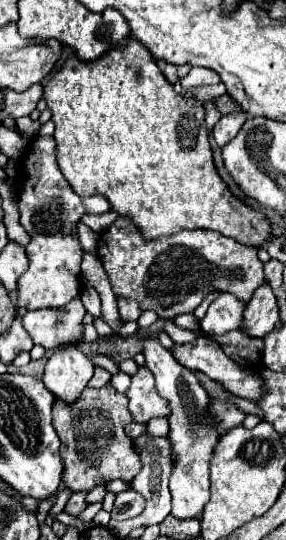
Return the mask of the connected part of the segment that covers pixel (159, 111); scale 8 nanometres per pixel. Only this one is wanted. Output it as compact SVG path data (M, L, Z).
M129 38L125 46L111 48L91 62L83 62L77 56L67 58L45 86L43 100L47 102L51 122L55 124L53 138L57 142L59 168L79 196L107 196L111 210L131 216L149 240L175 234L183 228L205 228L247 246L265 244L269 236L267 218L263 212L251 210L237 200L213 166L203 102L177 94L157 66L157 60L145 52L143 44Z

